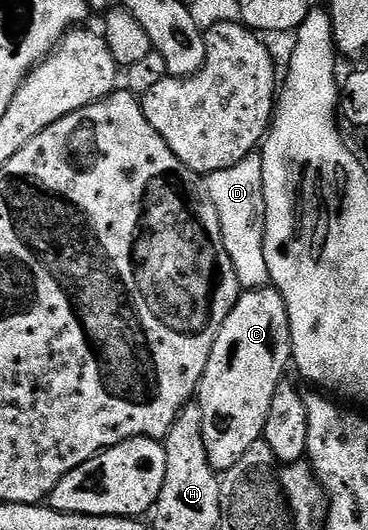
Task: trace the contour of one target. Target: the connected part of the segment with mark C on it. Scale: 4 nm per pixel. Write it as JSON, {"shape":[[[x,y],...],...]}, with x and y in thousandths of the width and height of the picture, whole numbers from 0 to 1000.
{"shape":[[[745,542],[652,551],[649,570],[622,587],[611,609],[601,609],[601,625],[590,625],[535,743],[557,858],[568,858],[587,894],[614,892],[712,826],[742,738],[772,717],[769,694],[791,687],[791,626],[774,564]]]}

